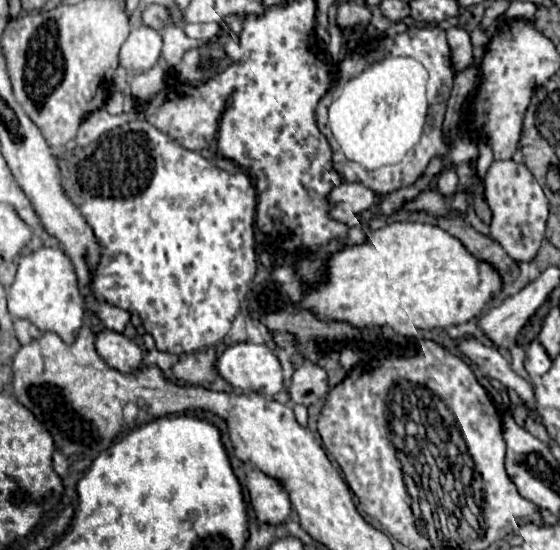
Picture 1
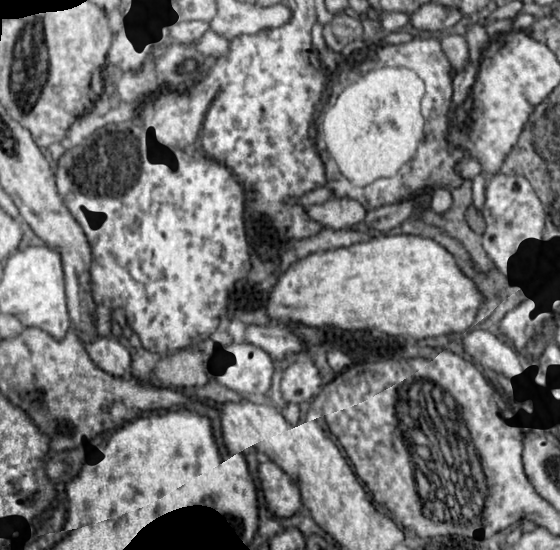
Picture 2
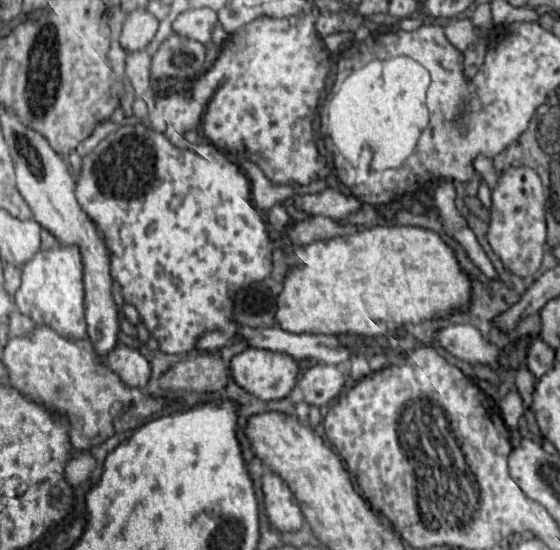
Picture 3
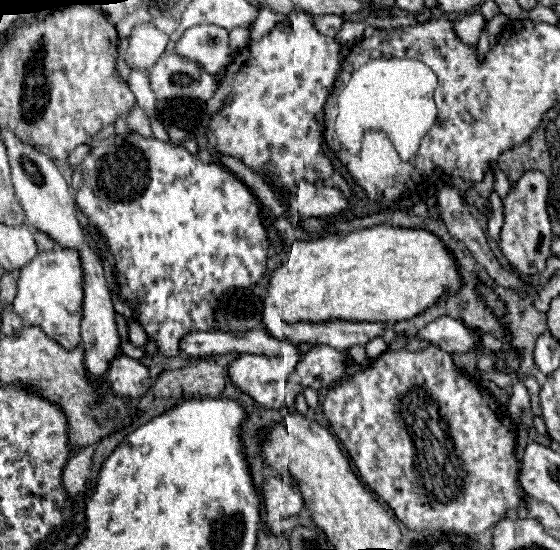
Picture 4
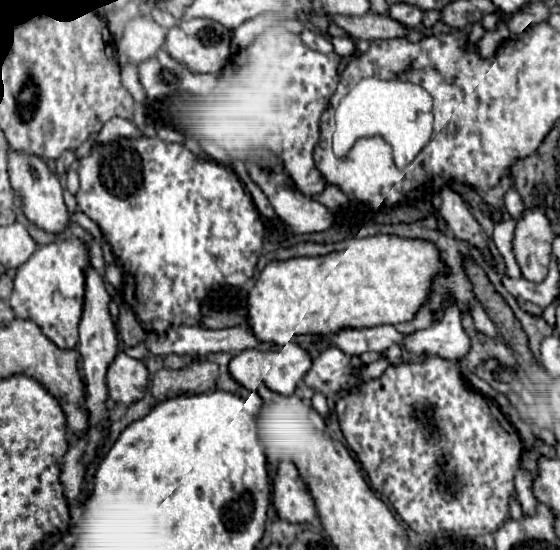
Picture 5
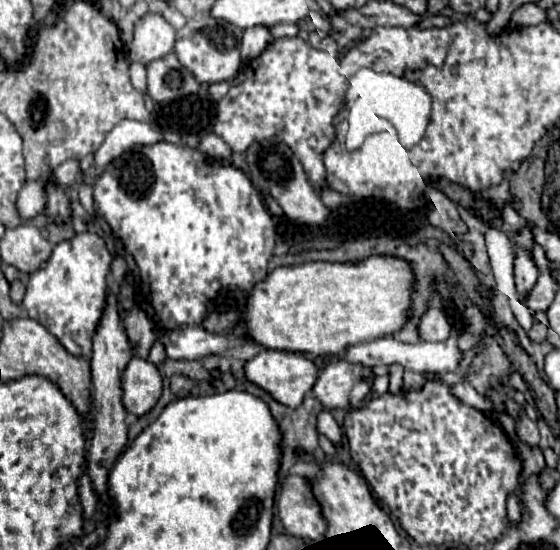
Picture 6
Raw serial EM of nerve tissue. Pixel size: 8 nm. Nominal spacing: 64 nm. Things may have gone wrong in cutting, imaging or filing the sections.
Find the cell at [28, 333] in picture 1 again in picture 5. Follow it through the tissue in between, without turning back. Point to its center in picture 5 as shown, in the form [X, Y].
[2, 312]

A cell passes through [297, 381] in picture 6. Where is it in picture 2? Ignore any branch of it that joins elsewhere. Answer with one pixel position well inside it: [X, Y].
[245, 369]

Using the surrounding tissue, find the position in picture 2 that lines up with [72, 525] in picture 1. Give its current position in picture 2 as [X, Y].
[58, 524]

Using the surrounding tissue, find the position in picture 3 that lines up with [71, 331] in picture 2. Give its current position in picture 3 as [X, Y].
[87, 333]

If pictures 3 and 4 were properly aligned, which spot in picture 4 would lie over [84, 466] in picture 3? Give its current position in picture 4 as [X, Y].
[78, 469]

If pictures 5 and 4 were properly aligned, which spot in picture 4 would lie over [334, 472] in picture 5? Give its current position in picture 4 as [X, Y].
[329, 468]

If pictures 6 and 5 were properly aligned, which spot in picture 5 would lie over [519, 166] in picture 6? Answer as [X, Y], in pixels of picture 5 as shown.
[530, 167]

